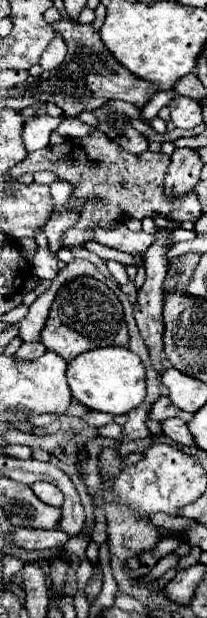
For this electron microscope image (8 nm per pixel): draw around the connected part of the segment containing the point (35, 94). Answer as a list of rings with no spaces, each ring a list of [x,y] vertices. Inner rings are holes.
[[[58,20],[50,24],[66,42],[68,54],[66,60],[60,64],[60,68],[52,72],[44,72],[36,84],[34,78],[28,78],[24,84],[26,92],[26,106],[32,106],[34,102],[54,102],[58,104],[68,116],[76,116],[82,110],[96,110],[106,100],[124,100],[138,108],[146,104],[146,100],[154,94],[154,86],[146,80],[136,78],[126,68],[122,68],[112,54],[104,48],[100,34],[92,30],[92,26],[82,26],[78,22],[70,20]]]

